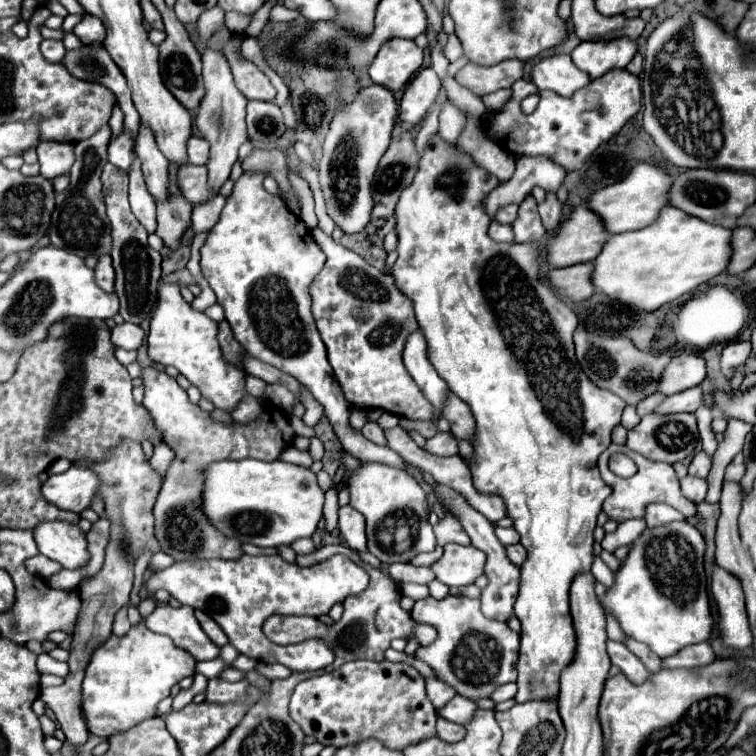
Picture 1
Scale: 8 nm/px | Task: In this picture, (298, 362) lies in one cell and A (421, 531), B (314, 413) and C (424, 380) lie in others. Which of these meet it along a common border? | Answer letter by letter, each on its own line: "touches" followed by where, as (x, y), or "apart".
A: touches (384, 463)
B: touches (315, 398)
C: apart

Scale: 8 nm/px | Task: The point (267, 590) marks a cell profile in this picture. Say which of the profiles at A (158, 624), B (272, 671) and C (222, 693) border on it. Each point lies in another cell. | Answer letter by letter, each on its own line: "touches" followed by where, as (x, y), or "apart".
A: touches (188, 606)
B: touches (276, 663)
C: apart

